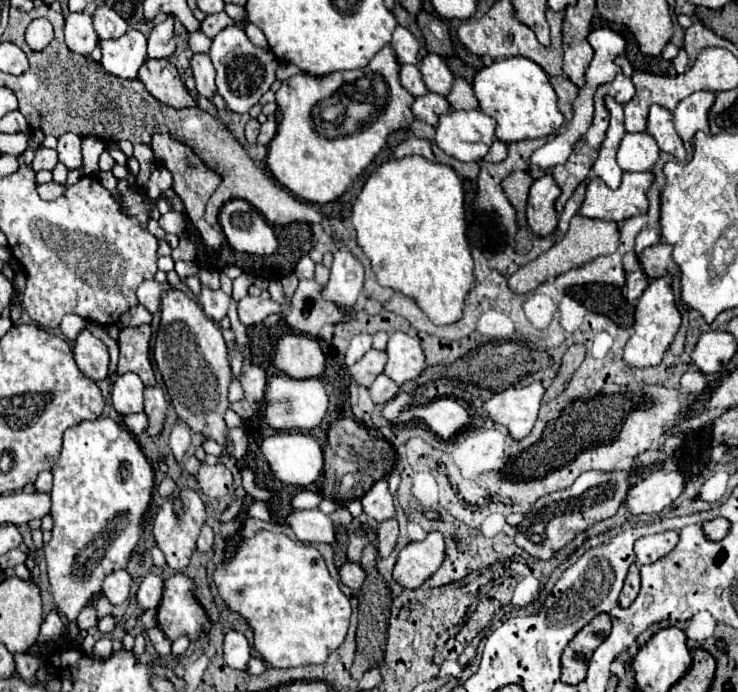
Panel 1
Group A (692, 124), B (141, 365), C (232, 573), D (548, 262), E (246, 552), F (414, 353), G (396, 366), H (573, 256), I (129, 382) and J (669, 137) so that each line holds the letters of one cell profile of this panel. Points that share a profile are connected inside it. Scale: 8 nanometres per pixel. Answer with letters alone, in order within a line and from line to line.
A
B
C E
D H
F G
I
J

